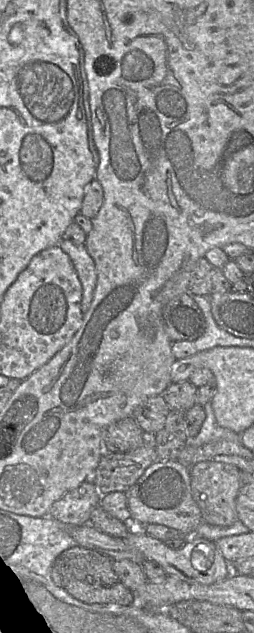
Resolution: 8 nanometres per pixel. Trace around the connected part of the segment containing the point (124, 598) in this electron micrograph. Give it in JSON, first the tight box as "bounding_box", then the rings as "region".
{"bounding_box":[55,545,137,606],"region":[[[80,545],[60,554],[55,565],[61,568],[63,588],[74,598],[87,604],[115,603],[123,606],[136,605],[137,598],[119,579],[113,568],[113,560],[97,551]]]}

